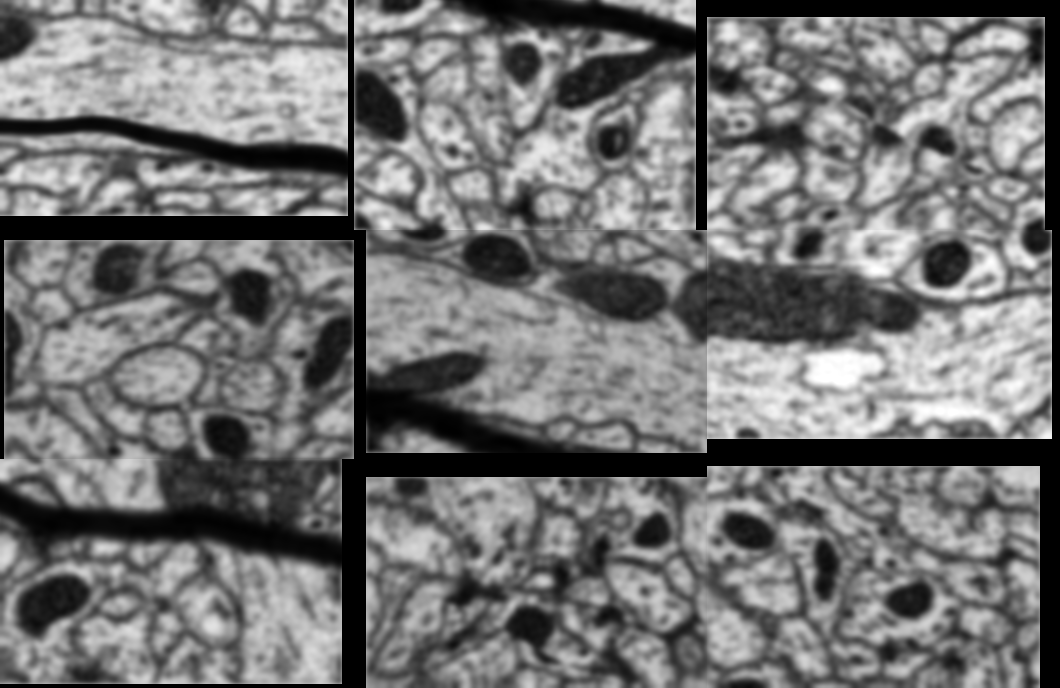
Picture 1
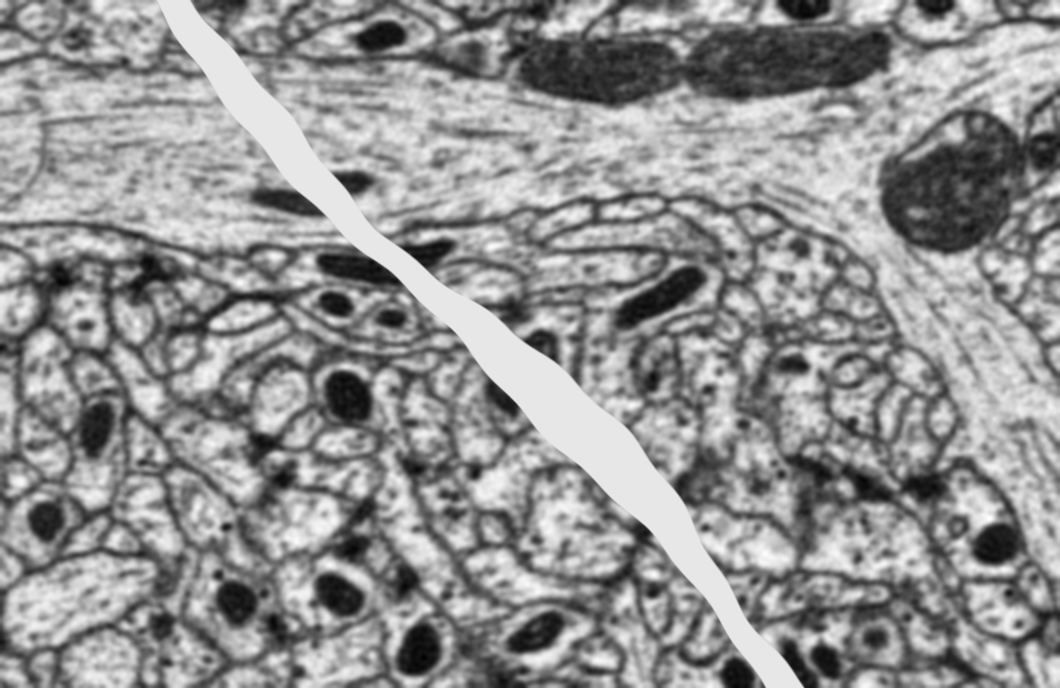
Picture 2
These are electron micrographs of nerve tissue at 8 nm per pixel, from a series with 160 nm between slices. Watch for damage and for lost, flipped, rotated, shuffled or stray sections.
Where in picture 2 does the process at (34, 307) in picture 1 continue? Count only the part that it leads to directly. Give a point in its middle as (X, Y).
(2, 566)

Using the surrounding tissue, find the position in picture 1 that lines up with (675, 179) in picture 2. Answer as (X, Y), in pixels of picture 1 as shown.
(696, 428)

